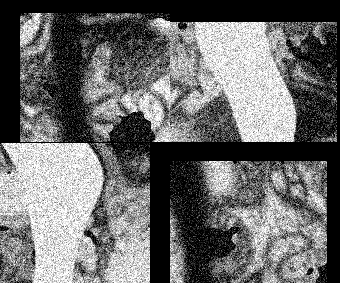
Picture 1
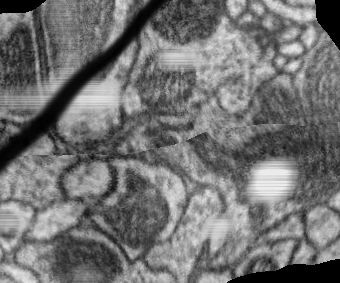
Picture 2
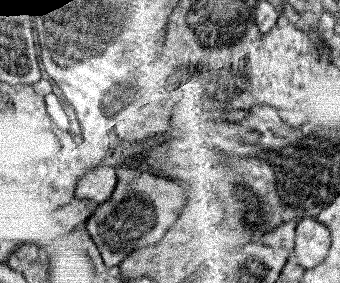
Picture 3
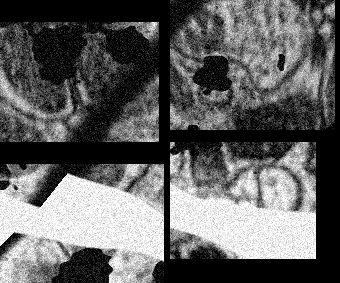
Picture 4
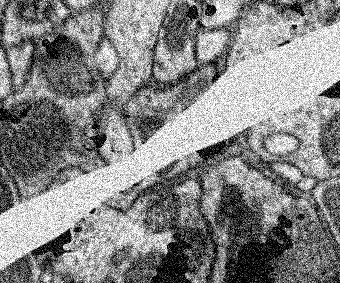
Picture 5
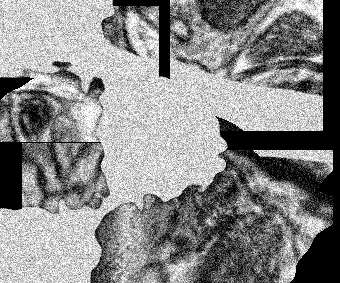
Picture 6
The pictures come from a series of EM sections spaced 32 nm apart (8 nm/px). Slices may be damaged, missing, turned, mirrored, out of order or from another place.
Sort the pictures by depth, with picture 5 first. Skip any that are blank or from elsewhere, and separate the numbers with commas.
5, 4, 3, 2, 1, 6

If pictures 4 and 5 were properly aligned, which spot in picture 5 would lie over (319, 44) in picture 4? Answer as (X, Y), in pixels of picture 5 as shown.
(46, 267)

